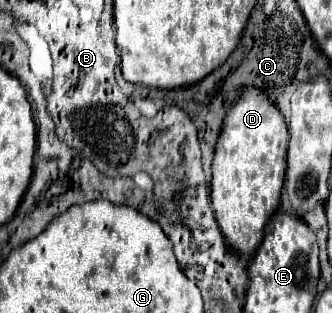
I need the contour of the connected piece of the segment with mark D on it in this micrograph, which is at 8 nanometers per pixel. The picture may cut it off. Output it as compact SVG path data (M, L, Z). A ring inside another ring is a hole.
M242 87L238 101L226 111L212 161L212 207L228 245L238 253L254 255L264 237L268 217L280 207L280 189L286 173L288 127L266 93Z

